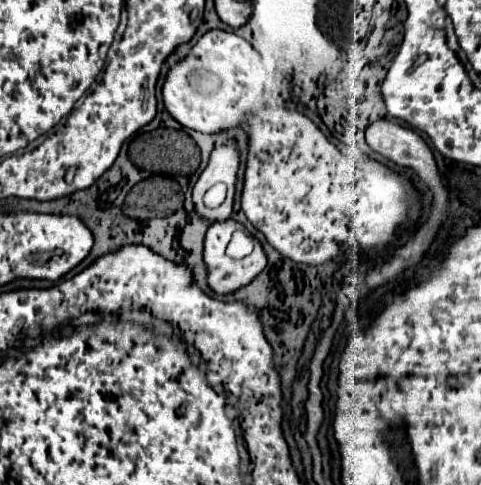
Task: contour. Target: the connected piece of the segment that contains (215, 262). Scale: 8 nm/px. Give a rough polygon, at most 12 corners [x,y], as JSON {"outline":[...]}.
{"outline":[[216,222],[204,240],[208,286],[222,296],[250,284],[266,266],[260,244],[244,260],[224,254],[240,226]]}

